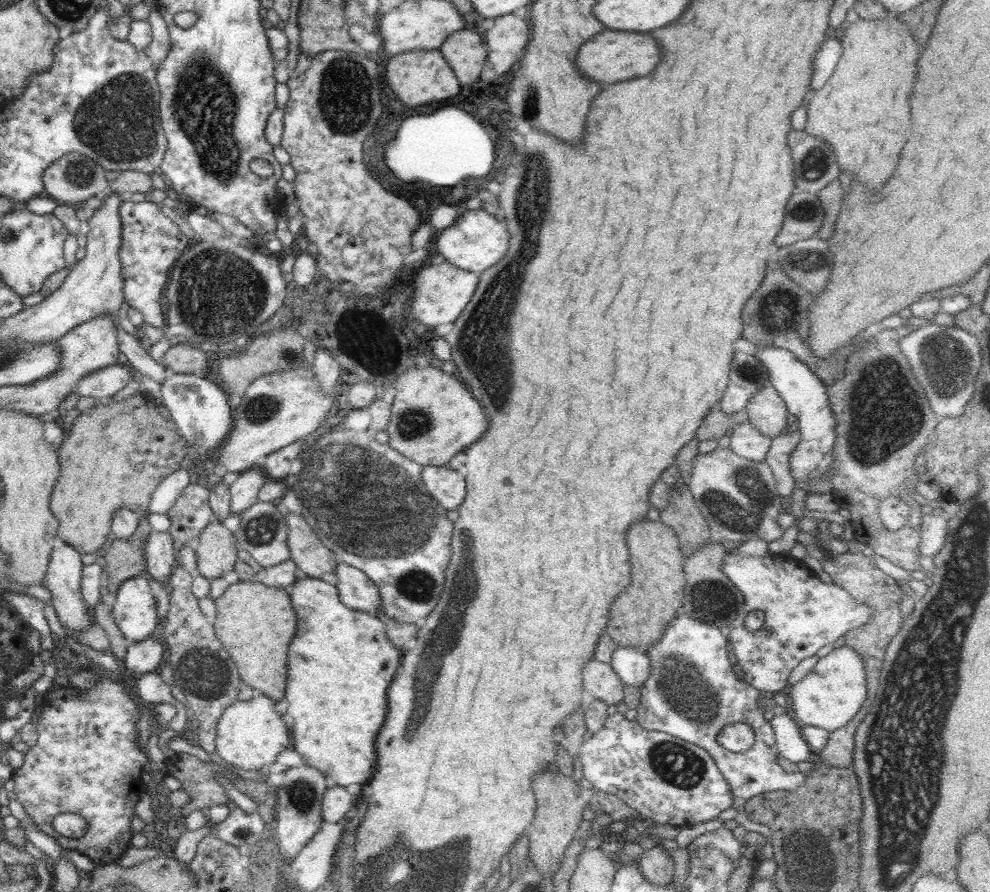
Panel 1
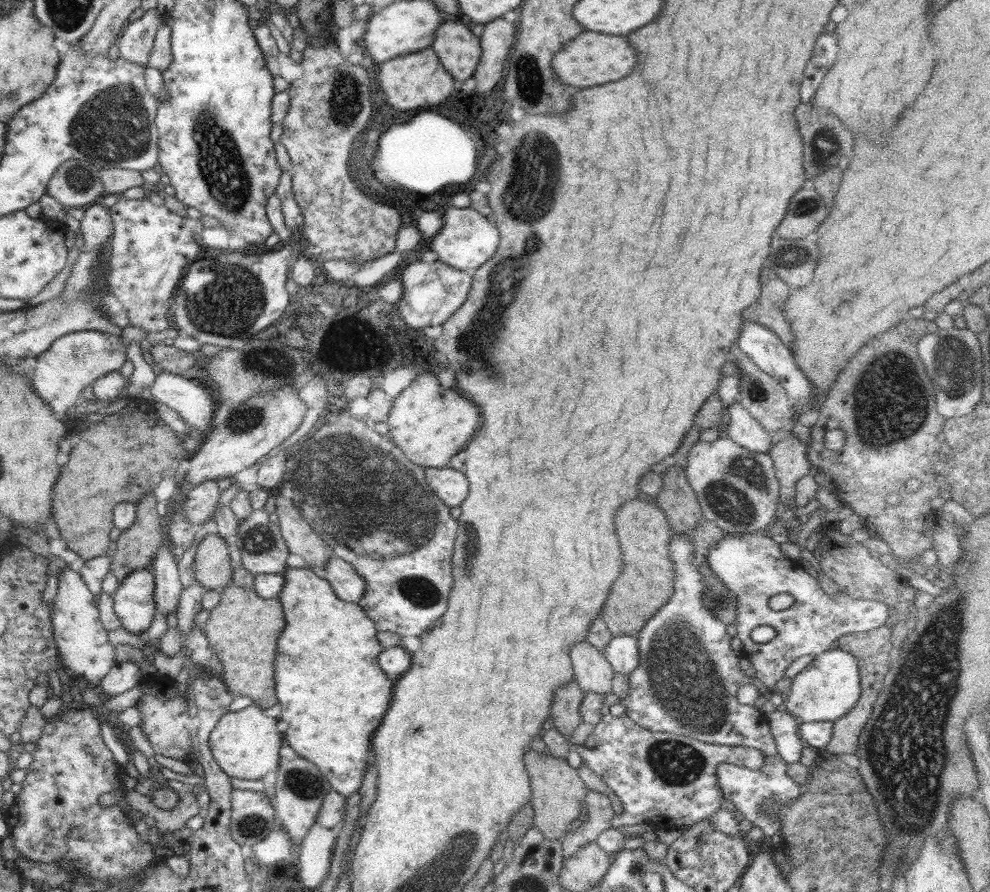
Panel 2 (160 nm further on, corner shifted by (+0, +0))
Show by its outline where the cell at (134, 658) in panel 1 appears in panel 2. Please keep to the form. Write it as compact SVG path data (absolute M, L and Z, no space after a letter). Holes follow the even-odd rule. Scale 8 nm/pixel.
M118 662L102 678L97 690L108 696L118 696L134 688L141 680L140 667L134 662Z

